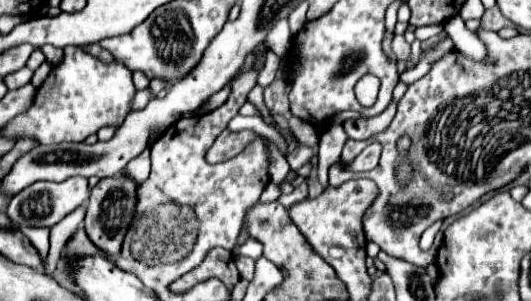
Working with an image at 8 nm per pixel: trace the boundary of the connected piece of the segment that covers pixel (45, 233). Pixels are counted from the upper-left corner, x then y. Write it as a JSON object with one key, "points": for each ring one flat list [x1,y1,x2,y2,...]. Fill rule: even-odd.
{"points":[[21,229,29,239,31,239,31,243,37,247,37,251,39,251,39,255,41,255,41,259,43,259,43,263,45,263,45,257,47,257,47,251,49,251,49,229]]}

